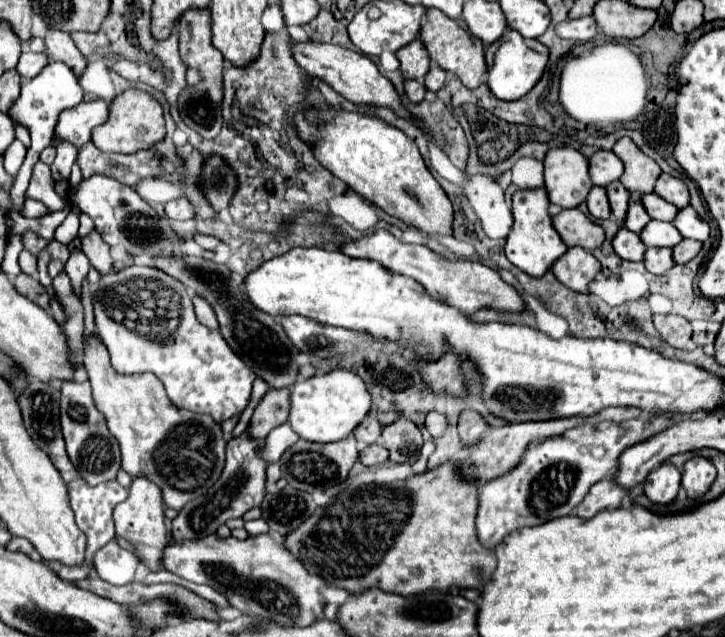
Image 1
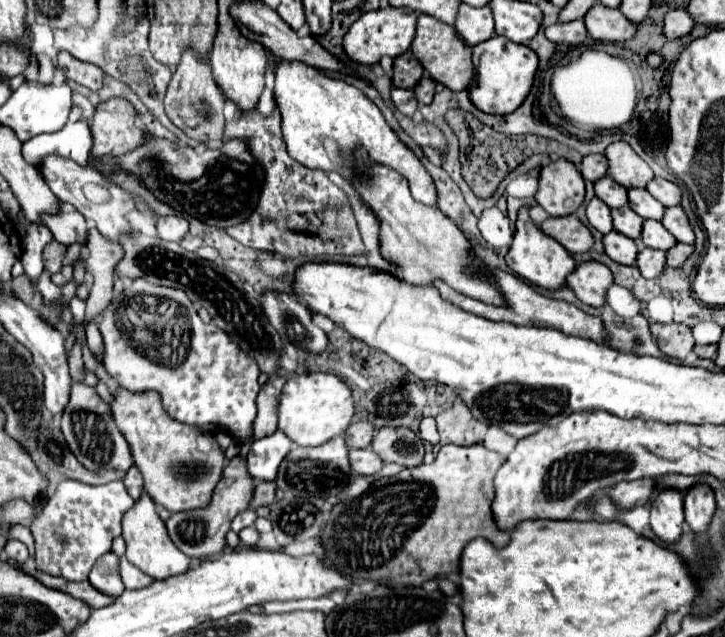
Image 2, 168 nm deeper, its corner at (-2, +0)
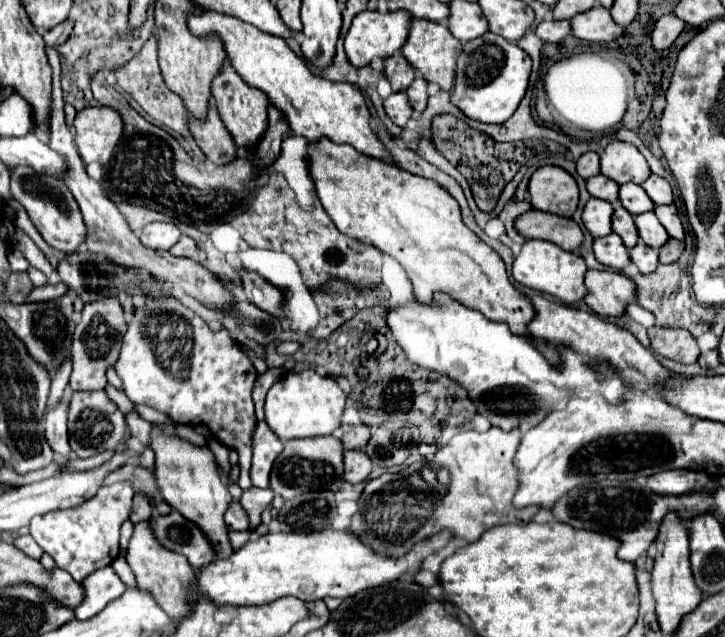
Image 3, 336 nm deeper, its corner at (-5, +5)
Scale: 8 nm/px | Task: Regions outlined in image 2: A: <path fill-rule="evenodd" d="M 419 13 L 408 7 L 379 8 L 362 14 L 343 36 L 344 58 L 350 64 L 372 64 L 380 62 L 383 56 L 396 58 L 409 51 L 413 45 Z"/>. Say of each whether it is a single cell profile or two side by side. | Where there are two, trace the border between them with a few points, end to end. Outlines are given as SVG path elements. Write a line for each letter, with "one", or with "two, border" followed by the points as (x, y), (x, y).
A: one

